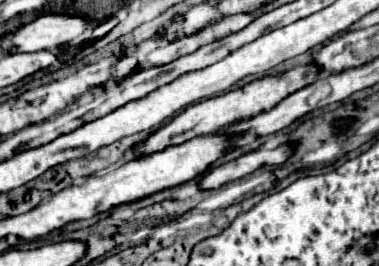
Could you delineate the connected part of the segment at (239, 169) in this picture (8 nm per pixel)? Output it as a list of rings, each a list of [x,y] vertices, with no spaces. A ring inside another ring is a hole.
[[[281,144],[273,150],[265,150],[259,148],[255,152],[243,154],[241,158],[235,158],[231,162],[225,162],[209,172],[205,172],[199,180],[199,190],[213,190],[213,188],[221,188],[227,182],[239,180],[251,172],[255,172],[259,166],[263,164],[281,164],[291,156],[293,148],[289,144]]]

